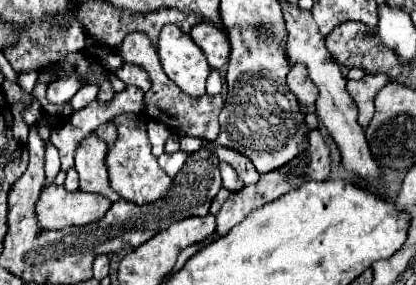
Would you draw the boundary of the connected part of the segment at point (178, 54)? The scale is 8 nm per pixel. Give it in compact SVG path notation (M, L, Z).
M164 25L158 41L158 57L164 73L188 95L204 95L206 77L210 75L210 65L202 49L192 41L192 37L180 31L176 25Z

